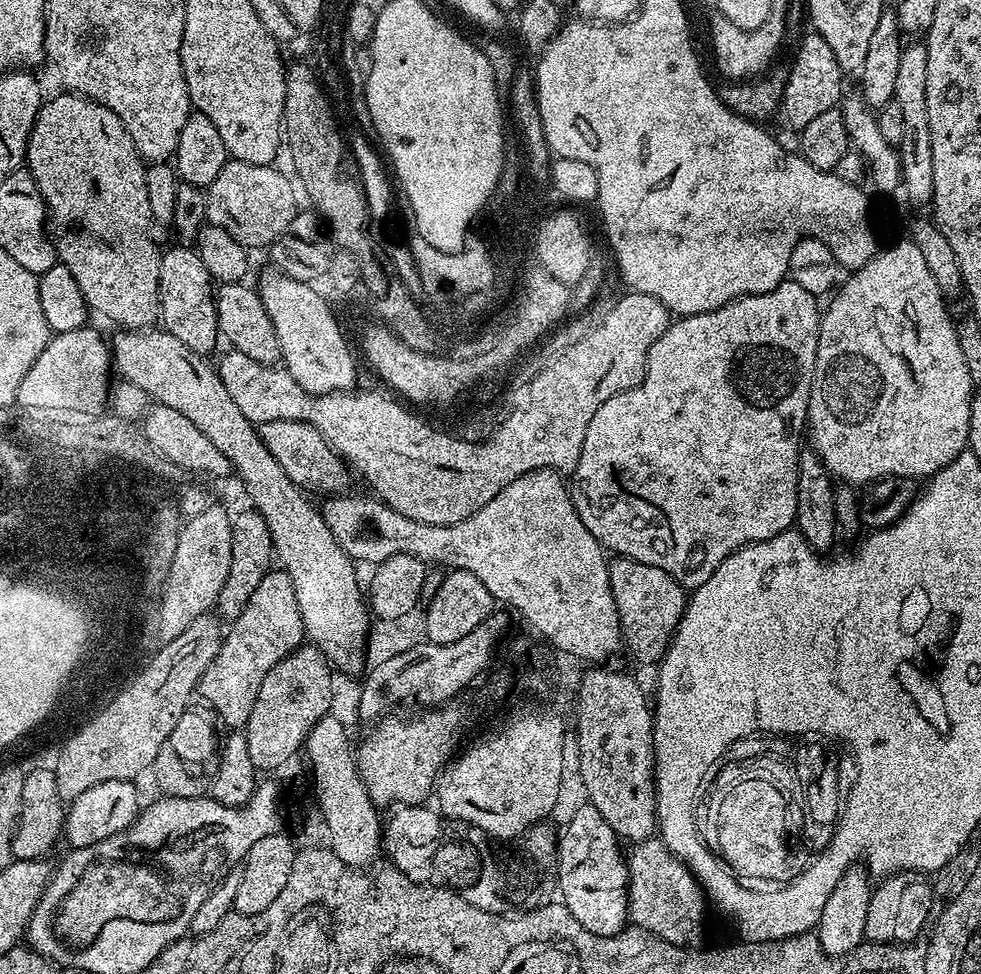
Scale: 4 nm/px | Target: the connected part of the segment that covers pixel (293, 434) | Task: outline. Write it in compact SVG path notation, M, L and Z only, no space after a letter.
M275 420L259 425L258 431L266 450L274 454L278 466L282 466L282 470L286 470L289 478L305 493L344 494L349 491L349 465L314 425L301 420Z

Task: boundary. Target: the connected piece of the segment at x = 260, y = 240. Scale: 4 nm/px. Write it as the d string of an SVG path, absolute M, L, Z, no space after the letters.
M229 159L228 164L222 166L218 178L214 178L214 182L209 184L206 189L202 207L204 207L205 214L208 215L206 217L207 223L222 226L222 230L229 232L239 244L244 245L249 250L264 247L267 249L288 231L290 222L296 217L298 211L296 192L292 189L293 181L289 180L276 169L276 166L247 164L241 160Z

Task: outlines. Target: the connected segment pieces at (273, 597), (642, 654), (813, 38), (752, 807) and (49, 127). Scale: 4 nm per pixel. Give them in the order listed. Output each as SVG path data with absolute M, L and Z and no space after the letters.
M273 570L268 573L266 578L262 578L258 590L254 590L246 610L242 610L242 614L237 620L231 621L230 627L232 629L229 632L227 629L226 635L220 641L220 653L214 658L214 662L210 662L206 674L202 674L198 692L199 695L202 694L206 699L213 700L214 703L224 707L224 720L229 724L229 729L240 730L247 725L250 710L254 710L258 690L262 690L262 678L266 678L266 674L270 674L270 670L274 670L274 666L280 659L290 652L295 652L306 640L302 614L298 610L298 598L294 594L294 586L287 572Z
M616 556L608 561L610 590L618 610L623 647L640 664L659 665L672 641L672 635L684 616L686 590L666 570L646 566L646 562Z
M809 34L800 44L800 49L796 52L796 57L790 60L788 70L788 81L784 97L780 103L782 109L783 122L789 129L799 130L805 128L818 114L837 107L841 103L840 96L840 63L838 58L834 58L834 50L826 44L826 38L815 34Z
M748 784L721 796L718 812L724 826L736 826L736 832L720 832L730 868L741 877L756 882L787 882L796 877L784 847L782 802L778 802L760 784Z
M71 90L61 91L61 96L53 100L45 99L40 105L40 114L36 117L32 133L28 139L28 154L26 157L26 171L34 178L34 182L40 191L40 197L44 199L44 211L46 213L46 231L53 246L56 247L56 258L59 263L74 274L82 289L82 298L86 298L89 309L108 320L120 324L124 330L148 330L153 327L152 323L160 320L160 257L161 245L156 245L154 237L148 233L148 227L153 227L154 221L150 214L150 194L146 194L146 164L139 152L136 151L130 134L126 134L126 126L122 126L122 118L114 114L106 106L94 102L85 96L78 96Z

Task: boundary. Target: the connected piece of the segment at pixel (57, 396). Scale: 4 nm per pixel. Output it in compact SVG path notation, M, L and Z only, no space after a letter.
M92 326L55 333L18 386L16 404L96 414L109 403L110 344Z

